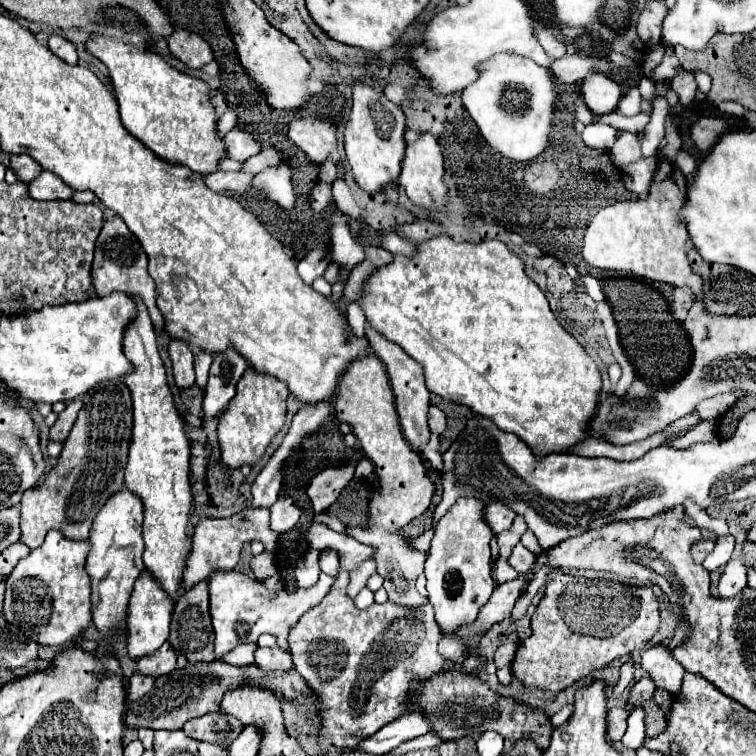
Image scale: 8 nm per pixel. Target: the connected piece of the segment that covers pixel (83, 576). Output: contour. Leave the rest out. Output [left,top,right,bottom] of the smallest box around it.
[3,530,91,646]

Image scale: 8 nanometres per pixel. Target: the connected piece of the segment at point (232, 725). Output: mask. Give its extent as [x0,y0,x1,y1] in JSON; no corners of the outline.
[183,714,243,746]

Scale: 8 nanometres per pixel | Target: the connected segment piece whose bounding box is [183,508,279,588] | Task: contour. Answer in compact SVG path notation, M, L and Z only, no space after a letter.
M245 508L239 514L229 518L201 518L195 524L193 536L193 554L187 564L187 574L183 576L183 586L191 588L201 580L207 580L217 570L233 570L239 560L239 552L243 542L261 542L269 554L275 554L279 534L271 530L271 518L267 508Z

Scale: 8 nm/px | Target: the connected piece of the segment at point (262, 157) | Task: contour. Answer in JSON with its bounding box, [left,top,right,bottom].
[243,150,281,174]

